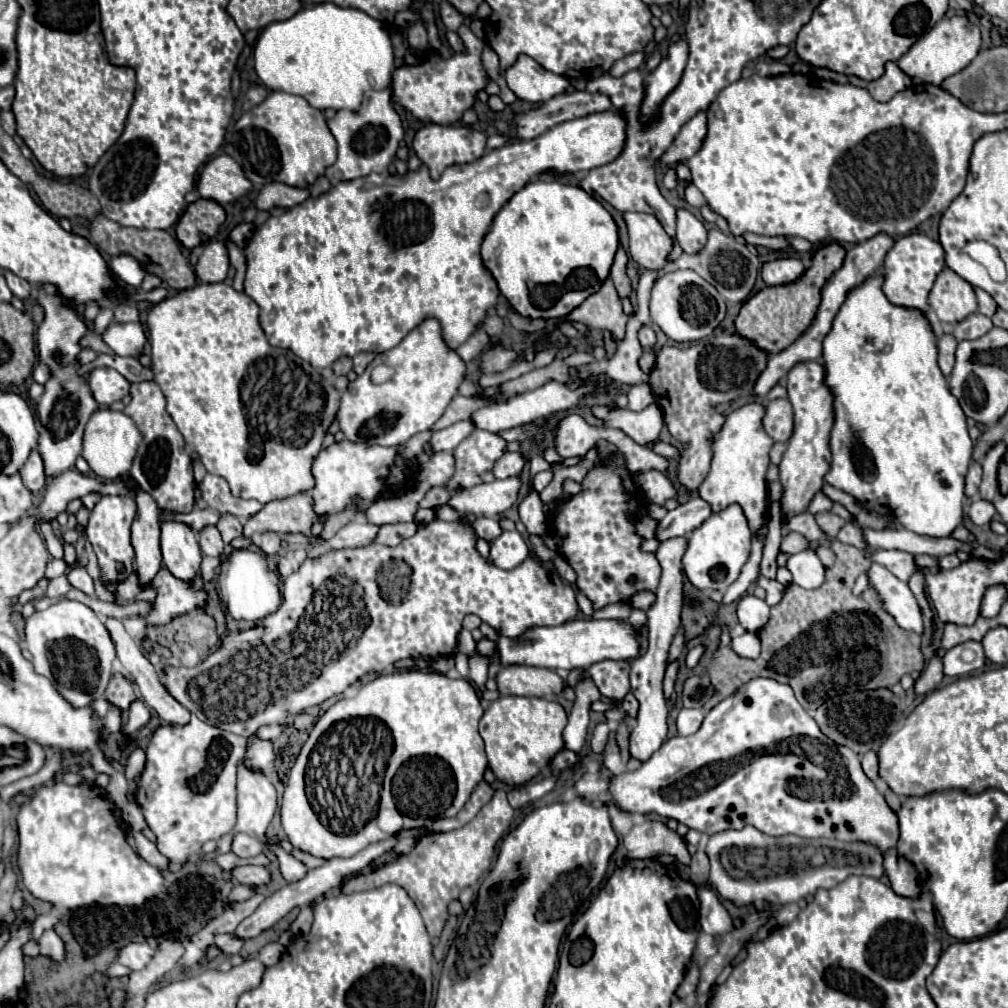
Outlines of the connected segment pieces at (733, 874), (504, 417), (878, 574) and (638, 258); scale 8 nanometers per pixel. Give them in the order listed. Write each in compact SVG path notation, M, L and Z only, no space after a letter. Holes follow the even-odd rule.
M753 826L713 834L707 842L705 852L711 860L713 888L717 888L723 898L735 902L737 906L751 904L755 900L789 904L815 894L819 888L831 890L853 874L877 880L885 876L883 852L873 844L841 842L829 838L807 840L801 836L773 838ZM817 860L821 860L821 864Z
M551 380L551 382L545 382L543 386L539 386L539 388L531 390L531 392L513 396L513 398L505 400L503 404L487 404L487 406L475 410L475 412L471 414L471 422L475 424L475 428L481 428L481 430L503 432L503 430L509 430L509 428L515 428L515 426L533 422L533 420L537 420L537 418L543 418L543 416L549 416L549 414L555 414L555 412L571 410L573 406L577 406L577 402L583 398L585 392L595 392L595 382L589 382L589 384L583 386L583 388L571 390L571 388L567 388L565 384Z
M871 564L867 578L869 586L877 592L883 610L891 614L901 628L923 634L923 616L907 582L901 582L881 564Z
M625 212L629 230L629 254L645 270L659 270L667 264L667 252L671 250L671 238L653 214Z

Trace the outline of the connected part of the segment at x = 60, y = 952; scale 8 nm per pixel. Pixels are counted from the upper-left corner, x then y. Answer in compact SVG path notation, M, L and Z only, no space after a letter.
M45 930L41 940L41 954L49 956L51 960L63 960L65 958L65 948L63 948L63 940L59 938L59 934L55 930Z

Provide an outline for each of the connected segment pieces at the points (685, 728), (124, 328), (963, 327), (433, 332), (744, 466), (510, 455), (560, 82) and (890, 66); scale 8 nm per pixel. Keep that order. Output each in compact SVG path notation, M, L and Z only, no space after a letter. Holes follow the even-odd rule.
M681 708L679 716L677 716L677 730L681 736L691 736L699 730L699 726L703 724L703 710L695 710L695 708Z
M113 322L107 326L101 338L119 356L139 356L147 342L141 322L127 322L127 324Z
M975 312L975 314L967 316L965 320L961 320L961 322L955 326L953 336L955 336L957 342L961 342L961 340L977 340L977 338L985 336L991 328L993 328L991 318Z
M433 318L425 320L395 348L379 354L369 368L347 386L347 390L341 394L341 406L337 412L339 430L347 440L365 442L367 446L405 444L411 436L429 430L441 418L447 404L457 394L463 374L465 362L459 360L455 350L445 346L439 322ZM383 362L387 362L395 374L385 384L373 384L371 370Z
M757 402L745 404L725 418L721 430L711 438L711 452L713 452L711 470L703 480L703 484L699 486L699 496L711 506L713 512L725 510L731 504L739 504L755 536L769 522L769 498L765 474L769 468L769 450L773 446L773 440L763 430L761 418L763 406Z
M507 452L507 456L501 456L495 462L493 474L495 478L509 478L509 476L517 476L521 474L523 466L525 466L525 456L521 452Z
M519 56L519 60L505 72L505 80L515 96L527 102L547 102L565 92L571 84L565 76L547 72L529 56Z
M887 62L885 74L881 78L869 82L867 90L877 102L889 102L897 92L901 92L909 86L911 86L911 78L895 62Z

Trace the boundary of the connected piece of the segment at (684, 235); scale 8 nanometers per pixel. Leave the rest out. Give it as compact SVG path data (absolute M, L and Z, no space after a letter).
M685 208L677 210L677 242L687 254L699 252L699 248L703 248L703 244L707 242L707 230L703 222L699 222Z

